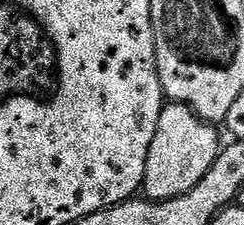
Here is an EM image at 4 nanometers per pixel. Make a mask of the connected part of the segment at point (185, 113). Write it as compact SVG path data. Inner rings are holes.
M178 102L163 105L158 131L156 136L152 136L152 148L148 148L148 164L142 181L142 190L149 201L167 202L176 196L184 196L189 190L196 188L196 184L200 184L204 176L208 176L212 164L218 159L220 153L218 134L214 130L217 129L211 123Z

